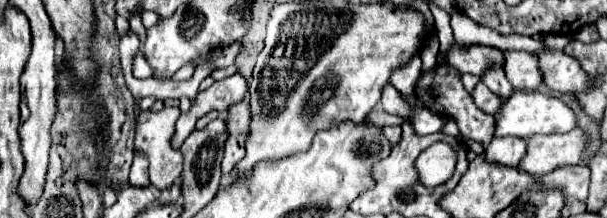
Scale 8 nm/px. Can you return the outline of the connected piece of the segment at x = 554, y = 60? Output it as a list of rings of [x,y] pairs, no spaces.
[[[551,47],[537,49],[535,57],[539,59],[543,83],[551,91],[573,93],[577,89],[589,89],[589,77],[581,73],[581,65],[577,65],[577,59]]]

